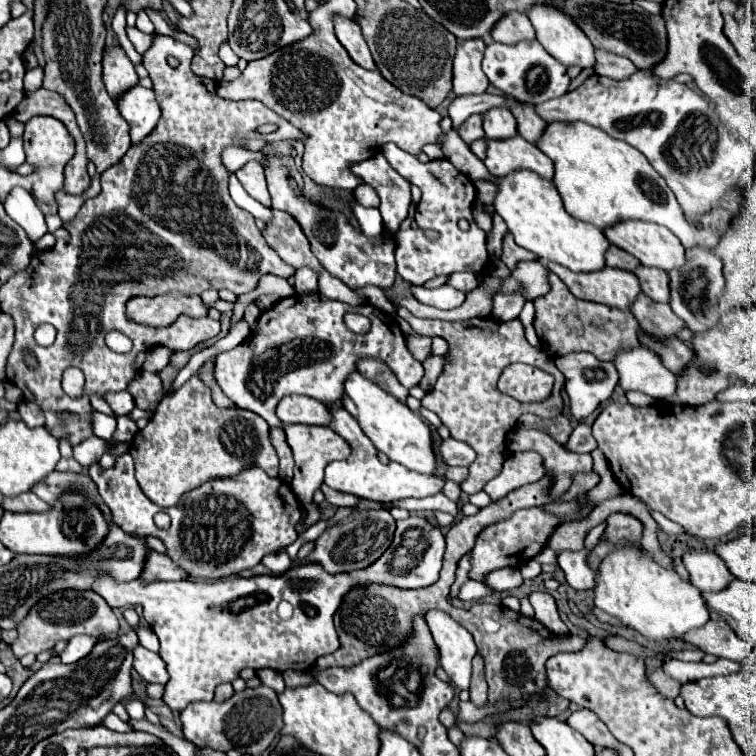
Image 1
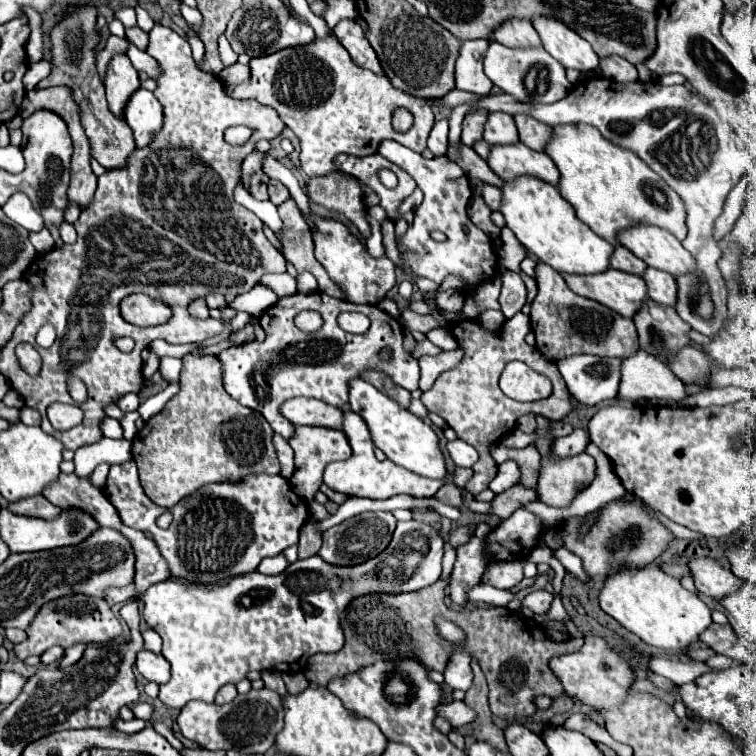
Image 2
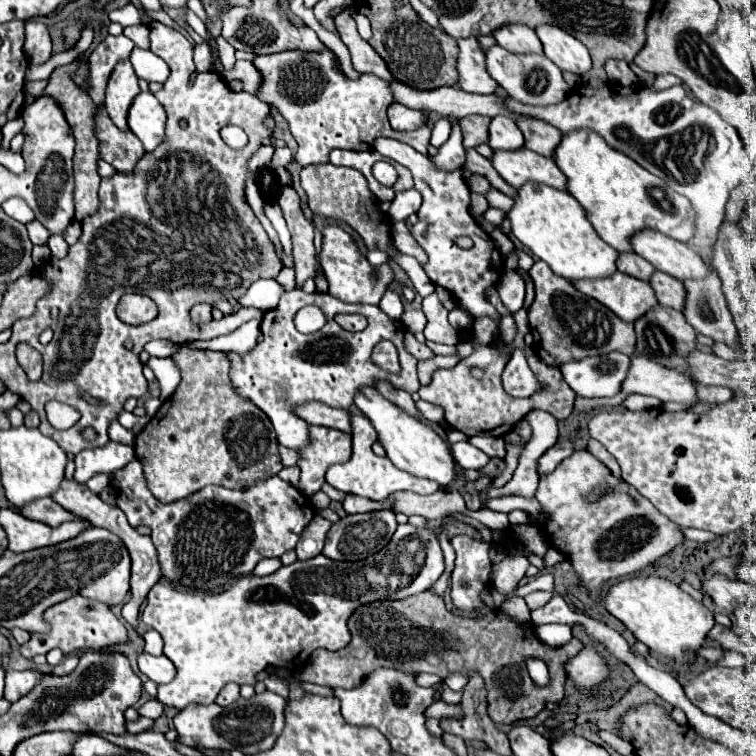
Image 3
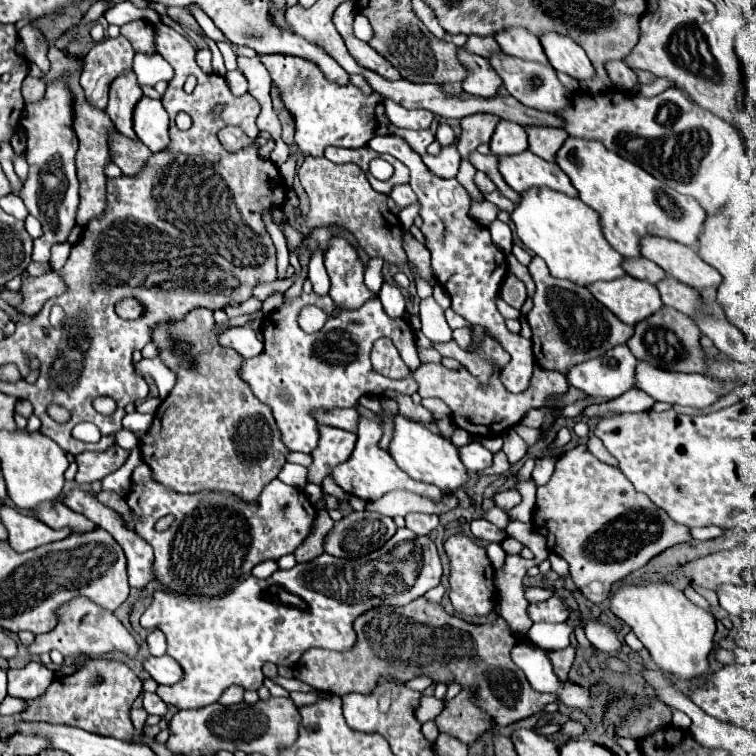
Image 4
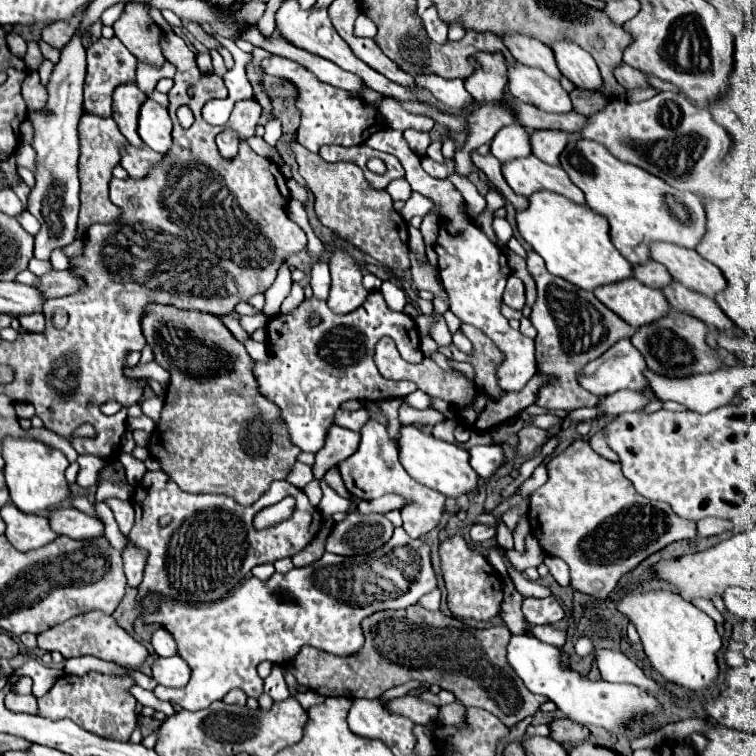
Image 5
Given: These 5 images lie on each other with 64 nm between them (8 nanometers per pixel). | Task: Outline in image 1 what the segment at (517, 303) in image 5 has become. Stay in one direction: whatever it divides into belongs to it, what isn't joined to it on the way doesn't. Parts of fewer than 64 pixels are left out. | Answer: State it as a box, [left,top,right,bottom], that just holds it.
[492,288,524,320]

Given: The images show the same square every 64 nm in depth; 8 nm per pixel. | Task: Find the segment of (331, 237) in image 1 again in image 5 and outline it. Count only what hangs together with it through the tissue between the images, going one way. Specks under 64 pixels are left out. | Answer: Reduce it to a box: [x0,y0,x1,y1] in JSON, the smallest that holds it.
[328,250,368,314]

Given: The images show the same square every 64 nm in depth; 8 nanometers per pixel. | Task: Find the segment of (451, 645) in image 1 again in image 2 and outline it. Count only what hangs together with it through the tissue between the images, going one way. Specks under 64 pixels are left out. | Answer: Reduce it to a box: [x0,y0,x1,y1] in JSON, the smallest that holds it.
[436,620,472,690]

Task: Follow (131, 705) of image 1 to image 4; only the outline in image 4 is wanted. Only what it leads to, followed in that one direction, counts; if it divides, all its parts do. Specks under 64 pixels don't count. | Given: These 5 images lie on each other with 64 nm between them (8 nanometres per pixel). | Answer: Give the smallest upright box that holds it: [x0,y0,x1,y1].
[142,692,168,716]

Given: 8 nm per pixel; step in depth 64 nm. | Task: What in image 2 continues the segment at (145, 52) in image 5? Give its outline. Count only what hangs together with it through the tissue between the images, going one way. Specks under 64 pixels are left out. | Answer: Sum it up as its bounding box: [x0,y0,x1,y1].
[126,26,148,50]

